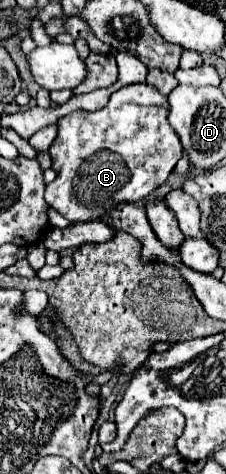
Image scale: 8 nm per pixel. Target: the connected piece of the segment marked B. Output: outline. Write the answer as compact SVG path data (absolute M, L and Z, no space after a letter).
M146 83L126 85L112 93L108 105L98 111L74 111L58 121L58 137L50 145L52 169L58 171L58 177L46 185L44 199L46 203L64 215L70 223L96 221L100 215L116 207L116 203L132 203L146 199L156 187L160 187L178 159L182 157L182 145L176 131L168 123L168 97L162 95L156 87Z

